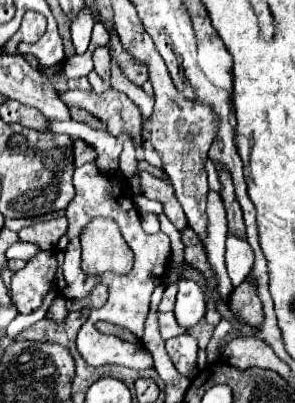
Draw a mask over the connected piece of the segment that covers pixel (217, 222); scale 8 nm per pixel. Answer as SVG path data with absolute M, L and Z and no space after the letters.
M211 190L207 196L207 216L209 216L209 224L207 224L207 238L205 238L205 254L211 268L217 272L217 280L219 280L217 290L221 298L227 300L233 292L233 286L225 270L225 238L227 238L225 208L221 196Z

